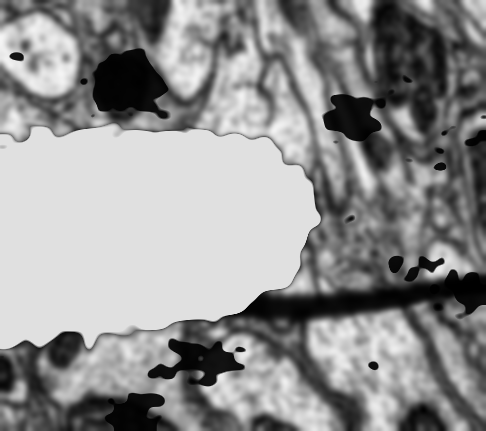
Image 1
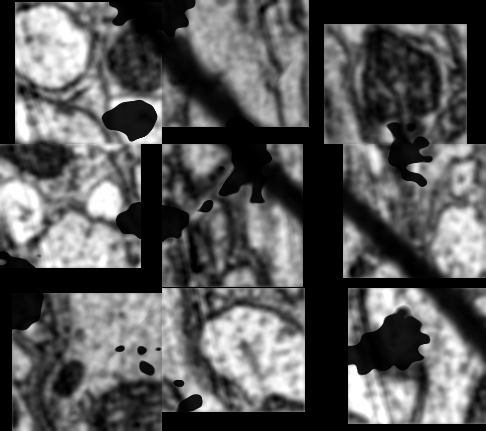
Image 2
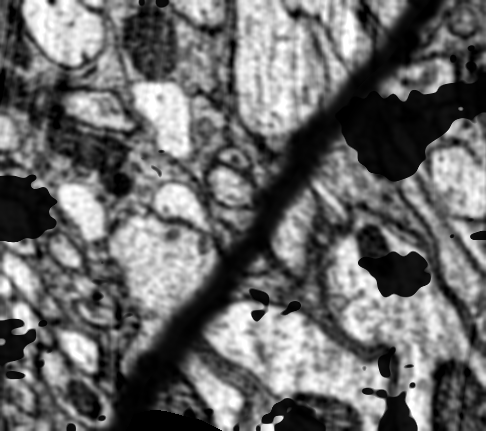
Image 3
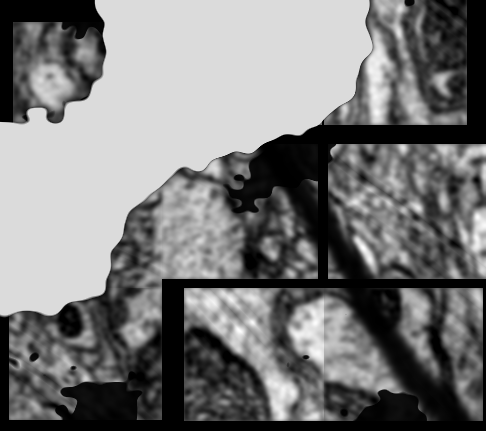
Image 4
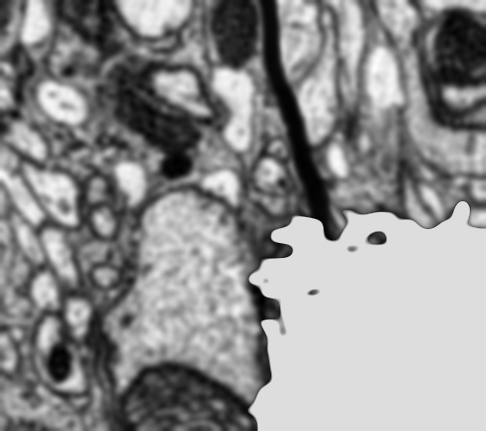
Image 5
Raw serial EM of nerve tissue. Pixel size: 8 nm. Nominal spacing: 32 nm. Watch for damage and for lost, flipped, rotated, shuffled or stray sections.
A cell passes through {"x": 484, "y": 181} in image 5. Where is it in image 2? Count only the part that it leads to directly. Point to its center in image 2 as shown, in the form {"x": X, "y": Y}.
{"x": 464, "y": 175}

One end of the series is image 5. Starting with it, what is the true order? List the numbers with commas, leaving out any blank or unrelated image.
5, 3, 4, 2, 1

